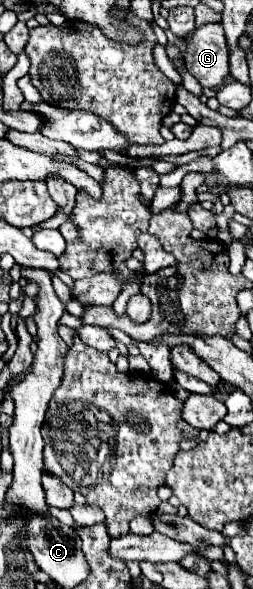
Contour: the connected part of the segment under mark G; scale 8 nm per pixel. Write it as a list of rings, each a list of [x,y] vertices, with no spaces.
[[[203,24],[187,40],[185,66],[203,88],[219,88],[229,78],[229,48],[221,24]]]

